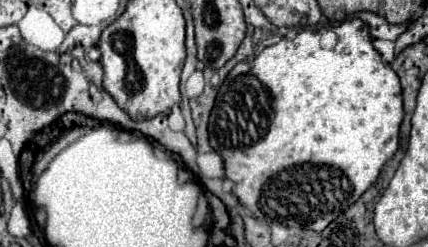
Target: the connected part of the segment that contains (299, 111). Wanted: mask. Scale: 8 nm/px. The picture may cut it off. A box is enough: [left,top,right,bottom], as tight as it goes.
[209,19,403,231]

